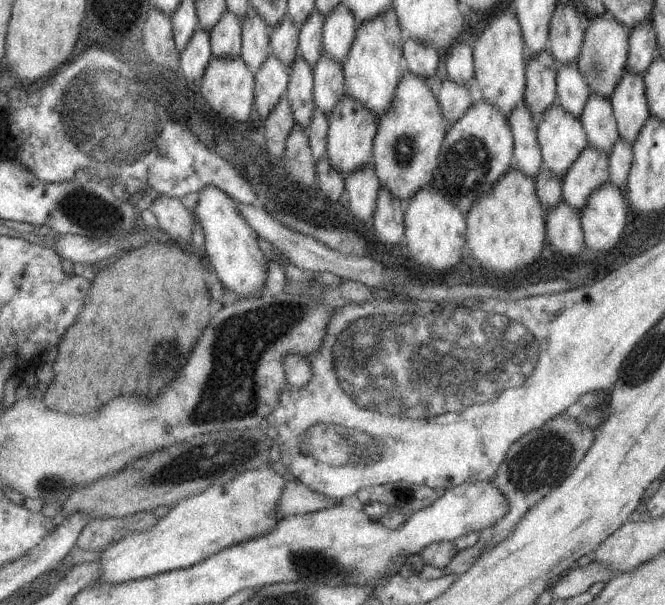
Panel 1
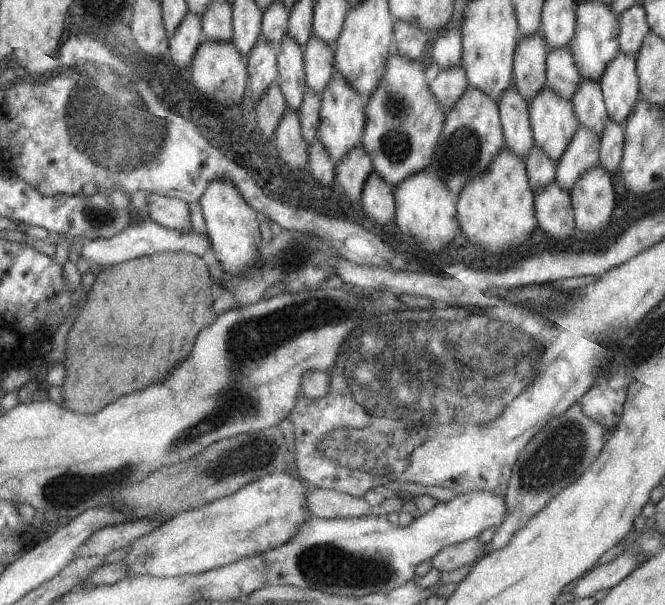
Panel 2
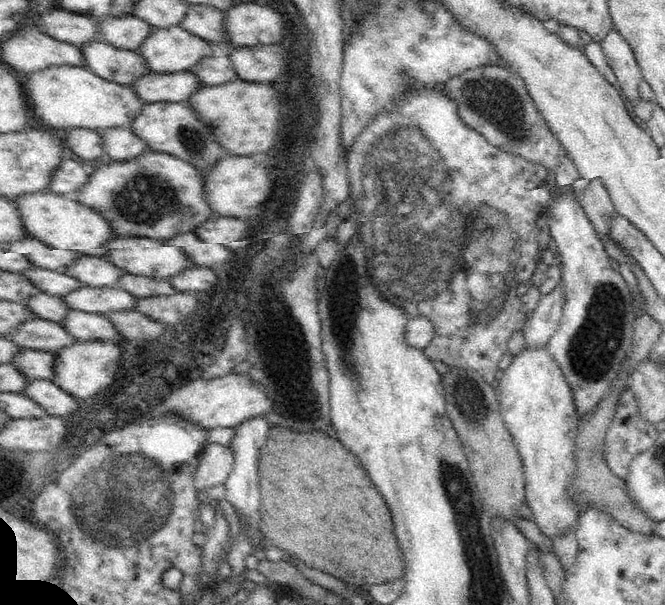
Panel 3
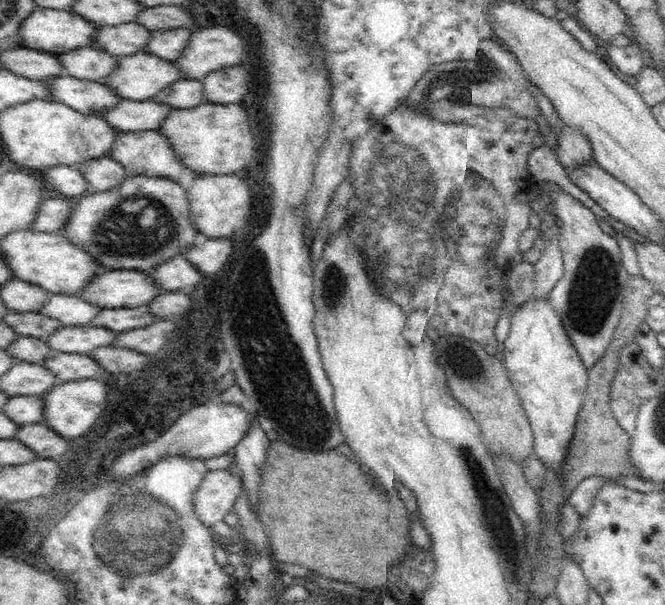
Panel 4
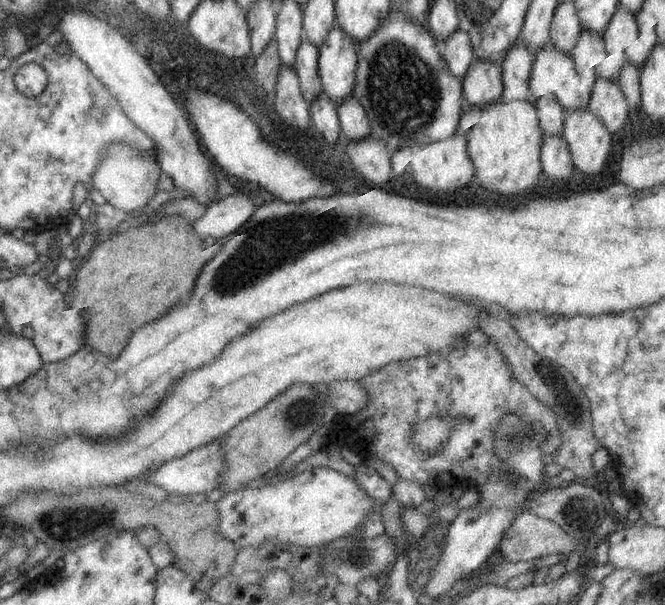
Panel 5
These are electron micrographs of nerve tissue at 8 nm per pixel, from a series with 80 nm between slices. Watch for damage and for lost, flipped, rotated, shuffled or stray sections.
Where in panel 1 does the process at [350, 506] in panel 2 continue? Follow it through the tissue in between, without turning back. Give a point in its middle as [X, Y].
[297, 500]

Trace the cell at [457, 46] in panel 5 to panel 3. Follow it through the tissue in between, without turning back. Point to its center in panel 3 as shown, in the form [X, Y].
[121, 145]

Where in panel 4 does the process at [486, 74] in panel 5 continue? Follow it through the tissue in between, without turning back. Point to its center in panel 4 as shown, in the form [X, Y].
[139, 153]

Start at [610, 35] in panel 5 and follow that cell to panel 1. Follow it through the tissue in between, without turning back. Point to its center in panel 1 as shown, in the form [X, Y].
[629, 102]

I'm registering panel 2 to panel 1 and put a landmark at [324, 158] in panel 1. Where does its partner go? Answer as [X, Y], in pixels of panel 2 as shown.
[315, 154]

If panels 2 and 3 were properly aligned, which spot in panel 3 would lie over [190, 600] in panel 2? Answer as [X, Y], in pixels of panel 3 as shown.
[608, 495]

